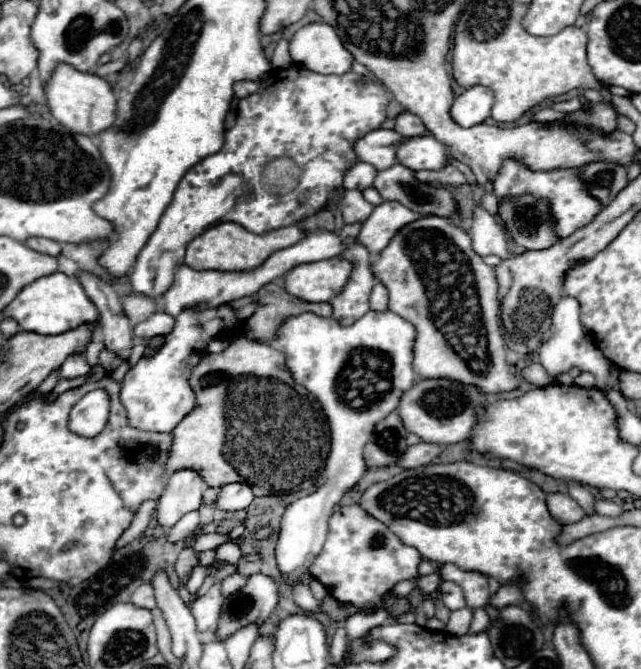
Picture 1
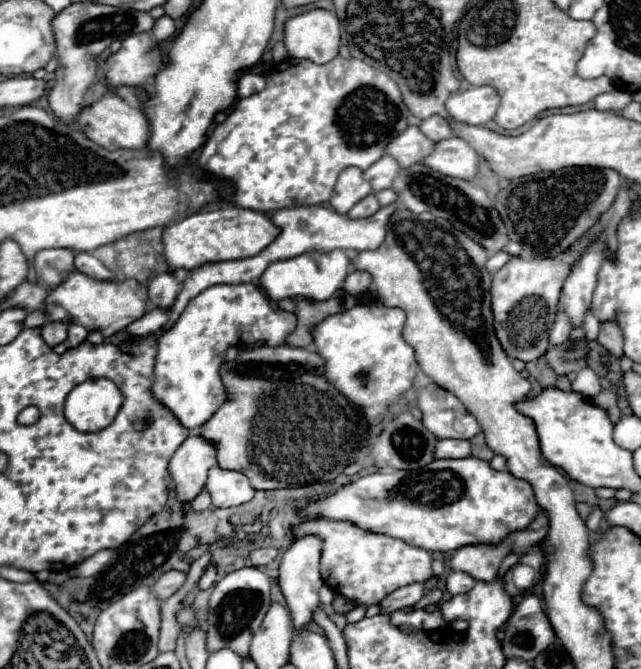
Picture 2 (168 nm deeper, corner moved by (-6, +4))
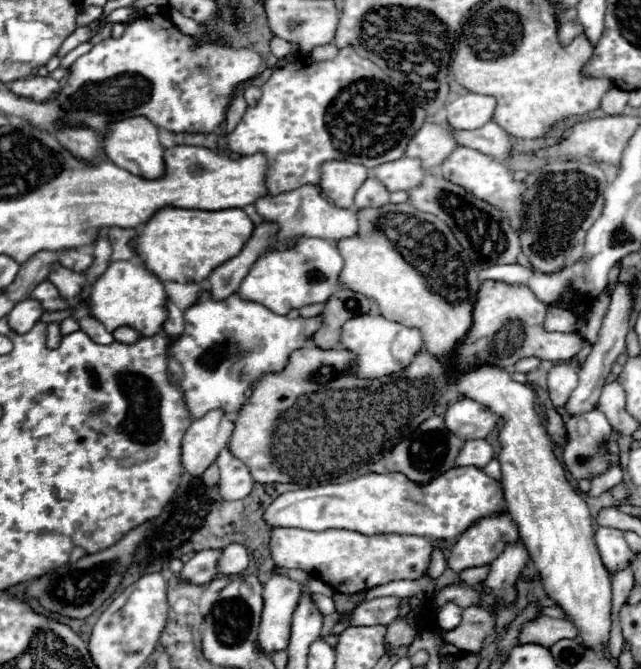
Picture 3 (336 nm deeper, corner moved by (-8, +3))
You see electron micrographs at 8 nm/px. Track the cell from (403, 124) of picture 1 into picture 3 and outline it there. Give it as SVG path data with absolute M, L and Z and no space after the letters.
M490 121L484 127L478 127L472 131L452 131L452 133L460 145L504 161L504 159L512 157L512 143L510 143L510 135L504 129L502 129L502 137L500 137L500 129L502 129L500 125Z

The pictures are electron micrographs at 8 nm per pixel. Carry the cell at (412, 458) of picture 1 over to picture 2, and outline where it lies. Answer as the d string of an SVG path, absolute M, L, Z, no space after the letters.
M438 440L434 446L436 458L466 458L470 456L468 440Z

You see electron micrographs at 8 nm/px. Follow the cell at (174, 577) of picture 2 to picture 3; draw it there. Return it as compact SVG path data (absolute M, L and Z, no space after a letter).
M208 549L208 551L198 551L182 569L180 577L184 581L196 583L196 585L206 585L214 579L216 571L216 563L220 559L220 549Z

